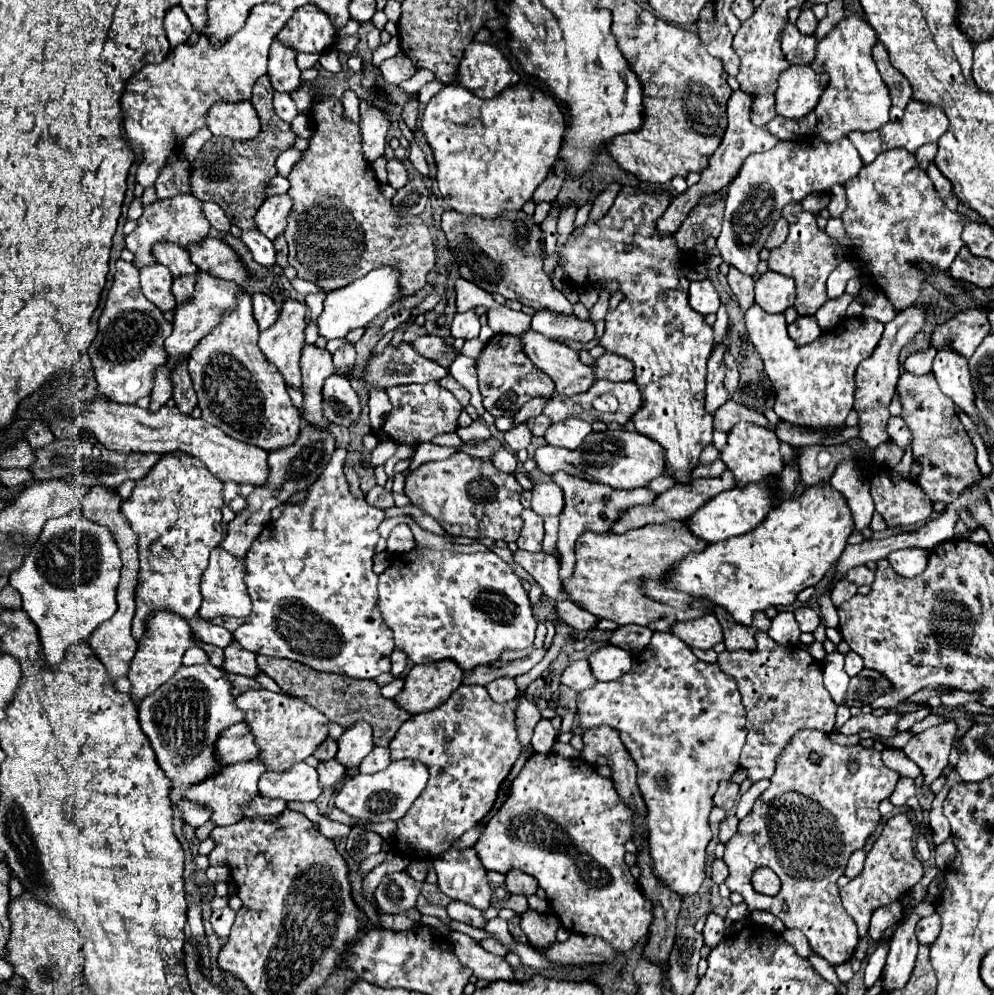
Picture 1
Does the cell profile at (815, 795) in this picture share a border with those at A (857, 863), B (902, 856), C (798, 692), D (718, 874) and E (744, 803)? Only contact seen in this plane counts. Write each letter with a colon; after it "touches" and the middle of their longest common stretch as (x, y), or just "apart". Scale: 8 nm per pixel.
A: touches (848, 860)
B: touches (849, 914)
C: touches (791, 741)
D: touches (727, 868)
E: touches (755, 801)

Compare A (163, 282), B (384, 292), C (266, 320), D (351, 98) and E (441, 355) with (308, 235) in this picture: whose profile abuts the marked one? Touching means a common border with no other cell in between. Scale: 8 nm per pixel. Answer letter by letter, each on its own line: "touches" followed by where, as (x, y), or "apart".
A: apart
B: touches (372, 270)
C: apart
D: touches (345, 116)
E: apart

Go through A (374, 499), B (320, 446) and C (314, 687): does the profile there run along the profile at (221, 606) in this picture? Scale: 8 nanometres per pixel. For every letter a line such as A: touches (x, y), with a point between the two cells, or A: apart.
A: apart
B: touches (231, 553)
C: apart

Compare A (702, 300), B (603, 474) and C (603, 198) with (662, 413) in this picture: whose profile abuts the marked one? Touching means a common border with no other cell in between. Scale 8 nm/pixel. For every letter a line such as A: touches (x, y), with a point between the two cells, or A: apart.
A: touches (689, 302)
B: touches (656, 441)
C: touches (608, 208)

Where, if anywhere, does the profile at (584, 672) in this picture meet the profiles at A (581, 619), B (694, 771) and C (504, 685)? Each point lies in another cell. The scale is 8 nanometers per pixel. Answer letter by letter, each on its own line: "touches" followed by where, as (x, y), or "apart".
A: apart
B: touches (588, 688)
C: apart

